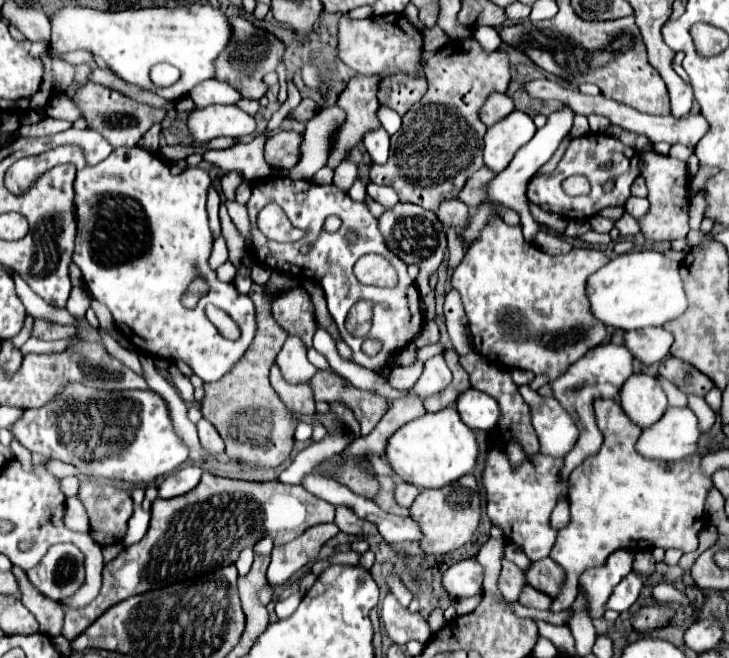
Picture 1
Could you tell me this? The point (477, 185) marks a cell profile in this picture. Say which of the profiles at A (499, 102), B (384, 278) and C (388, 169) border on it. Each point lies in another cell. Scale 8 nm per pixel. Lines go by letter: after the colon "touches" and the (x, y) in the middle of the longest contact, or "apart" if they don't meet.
A: apart
B: apart
C: touches (467, 180)

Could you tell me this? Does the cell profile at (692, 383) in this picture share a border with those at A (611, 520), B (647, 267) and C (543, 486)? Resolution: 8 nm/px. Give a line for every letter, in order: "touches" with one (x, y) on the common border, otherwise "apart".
A: apart
B: apart
C: apart

